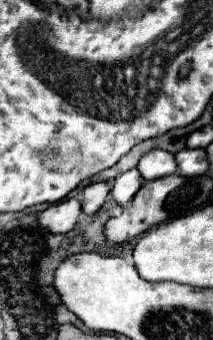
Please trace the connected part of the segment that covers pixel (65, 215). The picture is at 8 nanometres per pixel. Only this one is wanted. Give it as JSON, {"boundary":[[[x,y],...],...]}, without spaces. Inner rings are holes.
{"boundary":[[[72,197],[54,203],[46,211],[42,211],[38,215],[38,223],[50,233],[68,233],[76,227],[80,215],[82,215],[82,203]]]}

